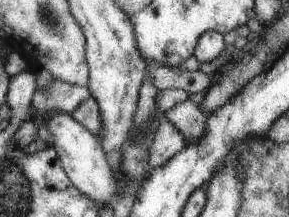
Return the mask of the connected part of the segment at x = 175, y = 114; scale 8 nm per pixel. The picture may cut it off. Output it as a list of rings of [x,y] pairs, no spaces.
[[[189,97],[181,103],[175,104],[165,113],[165,118],[175,124],[184,135],[185,143],[198,140],[205,131],[205,113],[199,109],[196,97]]]

